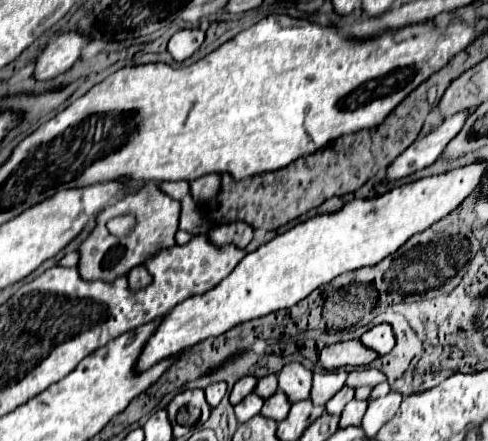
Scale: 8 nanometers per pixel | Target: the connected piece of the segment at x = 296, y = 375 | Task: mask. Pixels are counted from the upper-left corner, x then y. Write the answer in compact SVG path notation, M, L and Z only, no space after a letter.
M290 362L278 374L278 386L292 404L300 400L308 400L312 386L312 372L300 362Z

